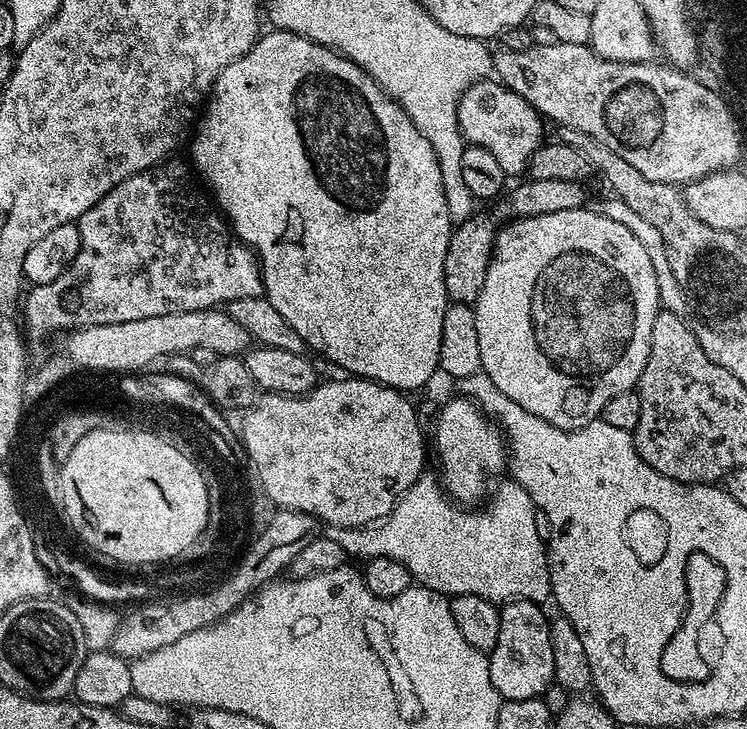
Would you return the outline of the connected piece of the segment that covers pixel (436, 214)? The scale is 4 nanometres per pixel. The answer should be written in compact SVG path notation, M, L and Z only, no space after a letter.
M268 30L242 58L230 62L226 70L218 74L206 107L195 129L196 141L192 144L192 156L196 159L195 171L204 175L203 183L212 187L215 203L226 217L236 239L252 249L264 279L263 295L290 322L309 349L325 356L332 364L345 368L345 373L356 378L374 380L388 388L396 388L412 394L440 367L440 343L442 342L442 318L450 303L443 277L448 243L454 225L446 210L446 194L442 190L442 170L434 154L434 146L420 133L418 126L397 104L369 72L359 64L348 60L339 52L293 32Z

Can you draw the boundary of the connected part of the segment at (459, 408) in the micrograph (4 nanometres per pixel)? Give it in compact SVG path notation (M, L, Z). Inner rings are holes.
M455 398L440 412L436 420L436 460L440 463L439 479L442 487L453 501L470 504L476 499L484 488L488 476L499 477L506 468L506 440L499 427L489 420L471 400Z

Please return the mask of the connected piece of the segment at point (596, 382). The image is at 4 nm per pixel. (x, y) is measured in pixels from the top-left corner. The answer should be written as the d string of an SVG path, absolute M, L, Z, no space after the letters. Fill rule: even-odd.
M588 206L576 209L561 210L554 214L538 214L537 217L513 219L501 227L496 234L492 260L486 270L486 280L482 283L474 307L478 322L478 347L482 350L480 367L506 394L506 398L522 406L530 414L542 418L542 422L550 422L550 426L558 426L562 430L574 430L586 426L601 415L606 402L622 394L633 391L639 385L640 375L646 366L646 358L650 358L650 342L654 330L654 318L662 310L660 304L661 277L654 274L654 266L650 266L650 256L646 254L646 246L626 230L626 226L614 222L614 218L606 218L603 211L591 212Z

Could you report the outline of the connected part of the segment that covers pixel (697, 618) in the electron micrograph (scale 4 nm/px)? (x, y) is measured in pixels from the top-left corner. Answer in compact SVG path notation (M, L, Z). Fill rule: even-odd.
M695 552L690 556L684 567L684 582L688 591L688 611L684 613L684 620L678 626L674 638L666 642L666 650L660 655L660 669L666 678L677 680L682 684L692 684L704 680L708 676L710 664L704 661L700 653L700 624L708 620L708 615L725 599L723 594L725 569L715 563L710 556L703 556Z

